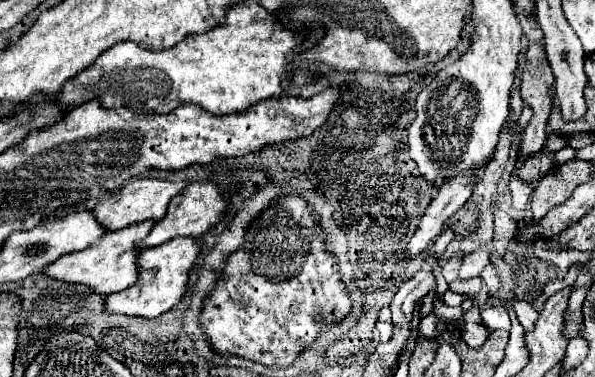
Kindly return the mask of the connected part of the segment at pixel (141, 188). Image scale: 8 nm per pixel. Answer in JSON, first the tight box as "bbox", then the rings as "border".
{"bbox":[94,179,186,231],"border":[[[132,179],[118,193],[102,199],[94,207],[94,215],[108,231],[116,231],[116,229],[122,229],[146,219],[162,219],[162,215],[166,215],[166,207],[170,199],[182,193],[184,187],[186,183],[174,183],[168,179]]]}

